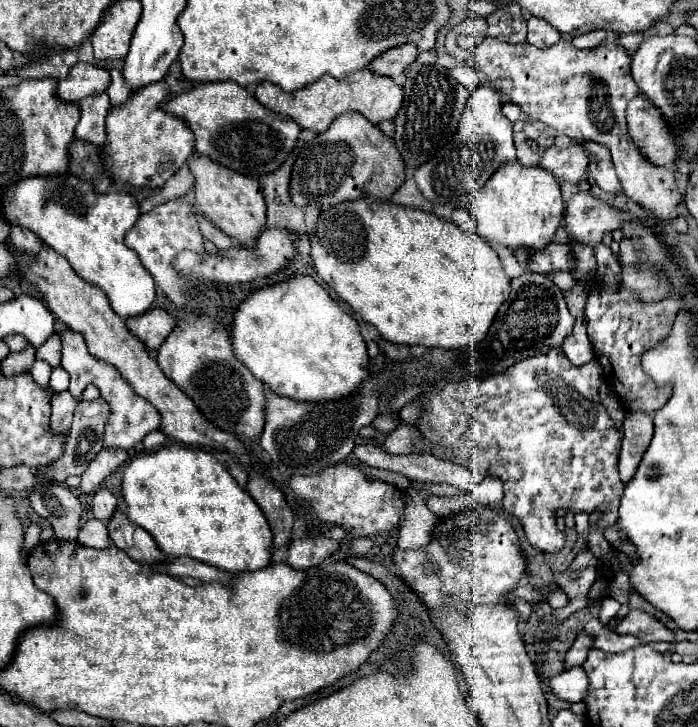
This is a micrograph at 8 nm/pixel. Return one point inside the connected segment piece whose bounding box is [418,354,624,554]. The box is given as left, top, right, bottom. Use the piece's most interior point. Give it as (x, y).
(542, 430)

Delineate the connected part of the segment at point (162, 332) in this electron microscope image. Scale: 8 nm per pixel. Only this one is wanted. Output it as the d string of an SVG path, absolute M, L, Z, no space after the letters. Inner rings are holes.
M152 308L140 316L128 318L126 324L134 332L134 336L138 336L144 342L146 348L156 350L174 330L176 318L164 308Z

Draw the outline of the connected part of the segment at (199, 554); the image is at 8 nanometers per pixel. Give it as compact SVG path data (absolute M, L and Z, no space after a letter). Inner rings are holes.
M164 446L154 454L136 456L124 470L122 496L130 522L144 528L166 556L188 556L220 570L254 572L272 562L274 538L266 516L252 496L238 486L232 474L210 452L186 446Z

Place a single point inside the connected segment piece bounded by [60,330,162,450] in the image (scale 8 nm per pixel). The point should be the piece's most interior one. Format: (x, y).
(132, 417)

